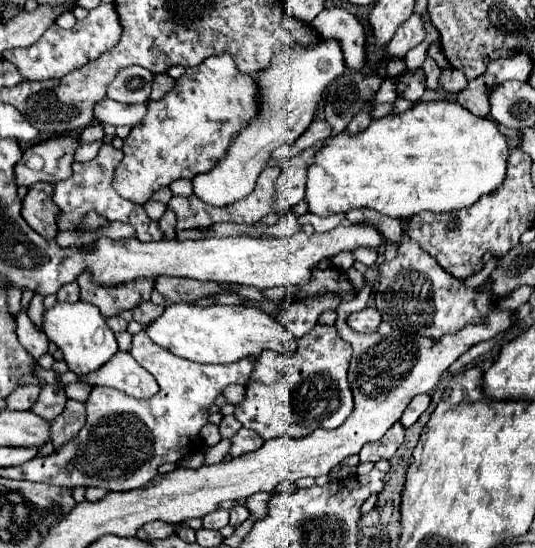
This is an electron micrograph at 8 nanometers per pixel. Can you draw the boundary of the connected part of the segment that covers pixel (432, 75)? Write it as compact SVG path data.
M427 56L421 68L425 68L427 88L429 88L429 90L435 90L435 92L439 92L439 94L443 94L443 96L447 96L449 92L447 92L447 90L443 90L443 88L441 88L441 84L439 84L439 76L441 76L441 72L443 72L443 70L437 66L437 62L435 62L433 58L429 58L429 56Z

